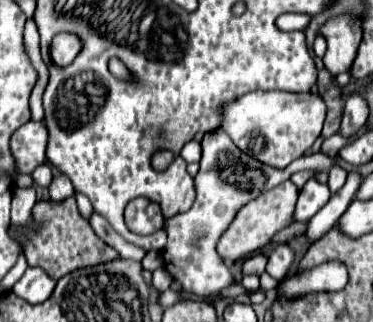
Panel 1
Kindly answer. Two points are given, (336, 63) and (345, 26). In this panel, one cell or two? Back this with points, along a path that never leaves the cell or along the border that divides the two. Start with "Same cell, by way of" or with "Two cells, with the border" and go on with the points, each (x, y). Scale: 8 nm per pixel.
Same cell, by way of (338, 63)

